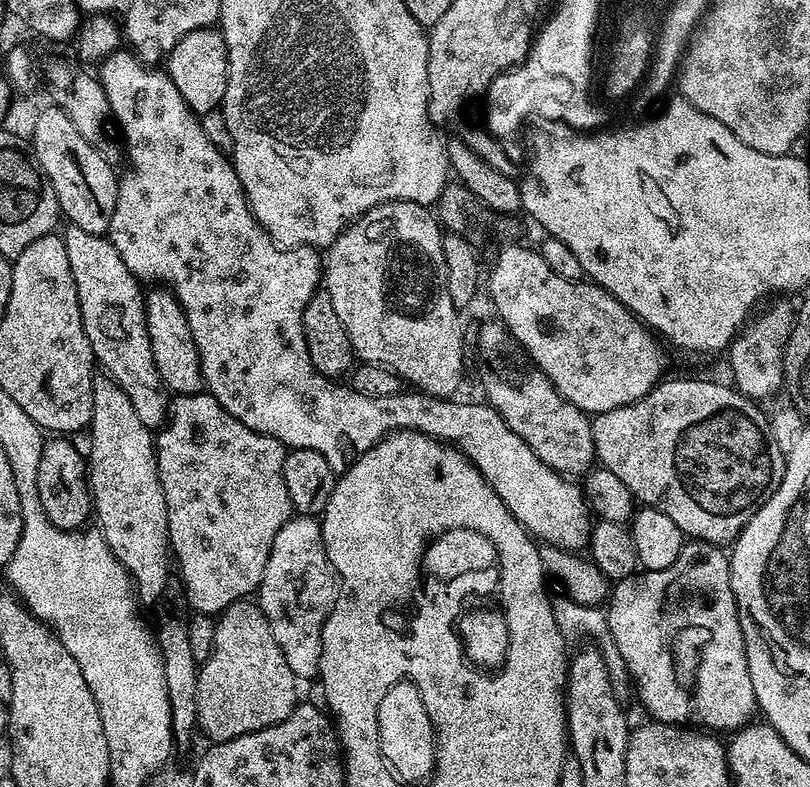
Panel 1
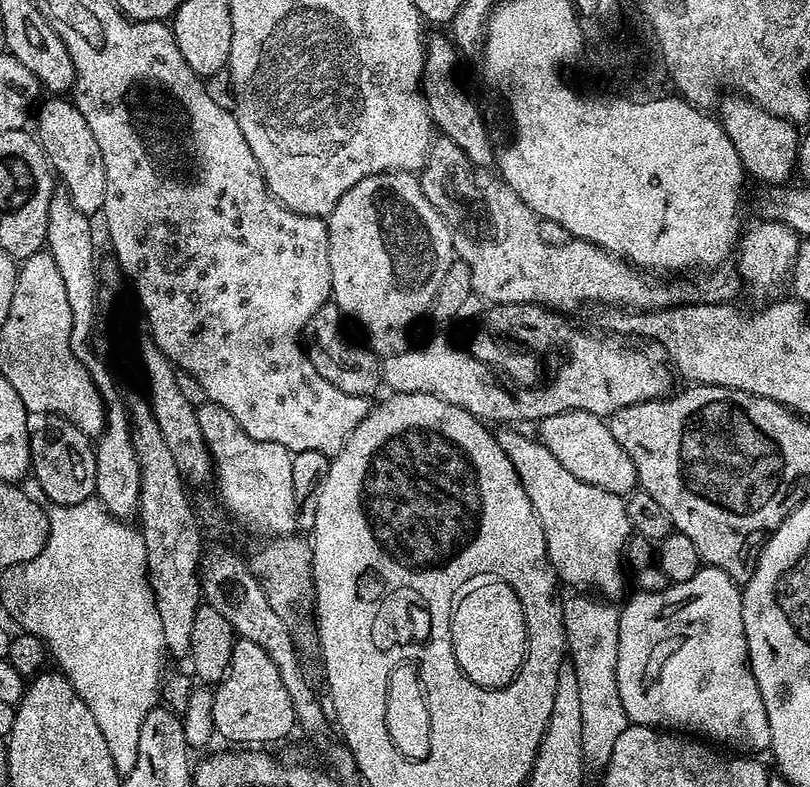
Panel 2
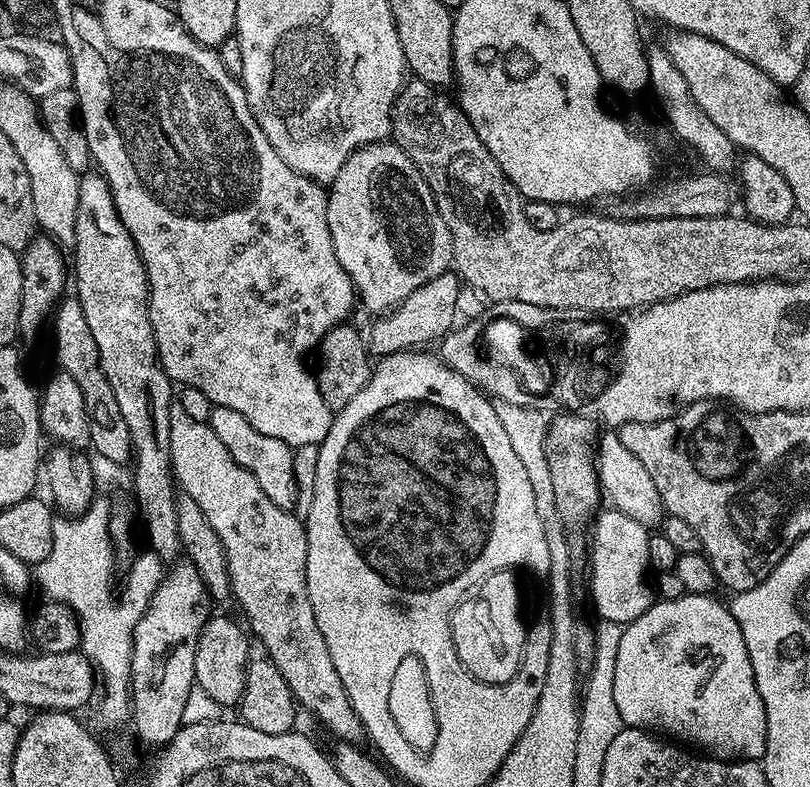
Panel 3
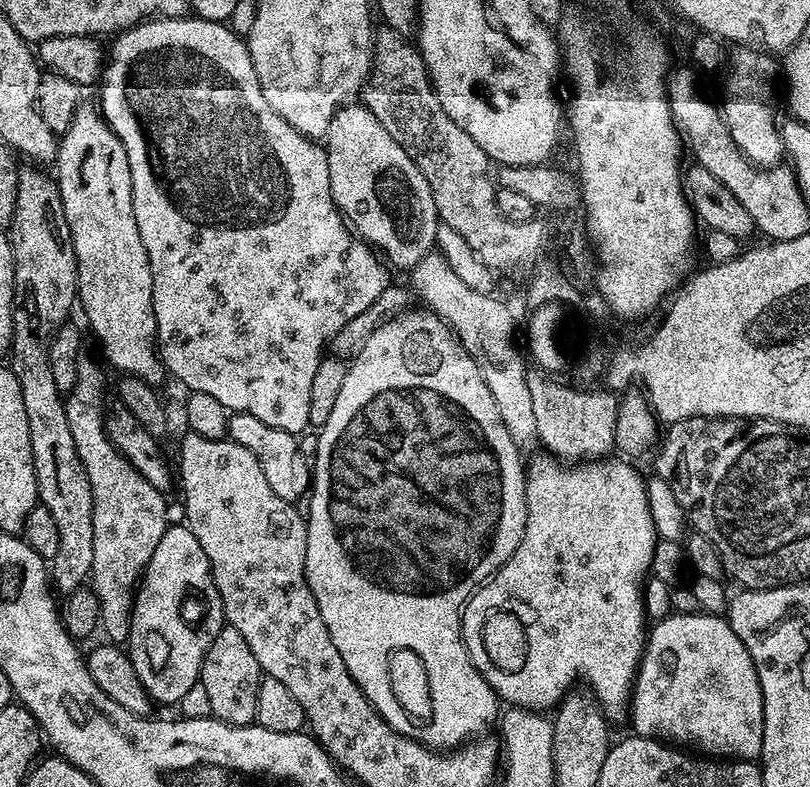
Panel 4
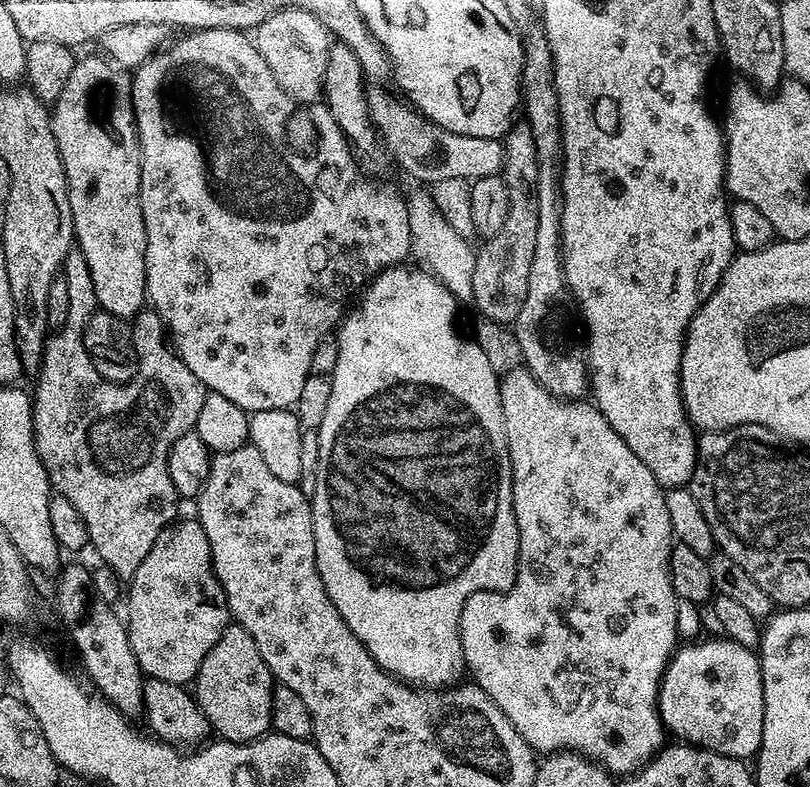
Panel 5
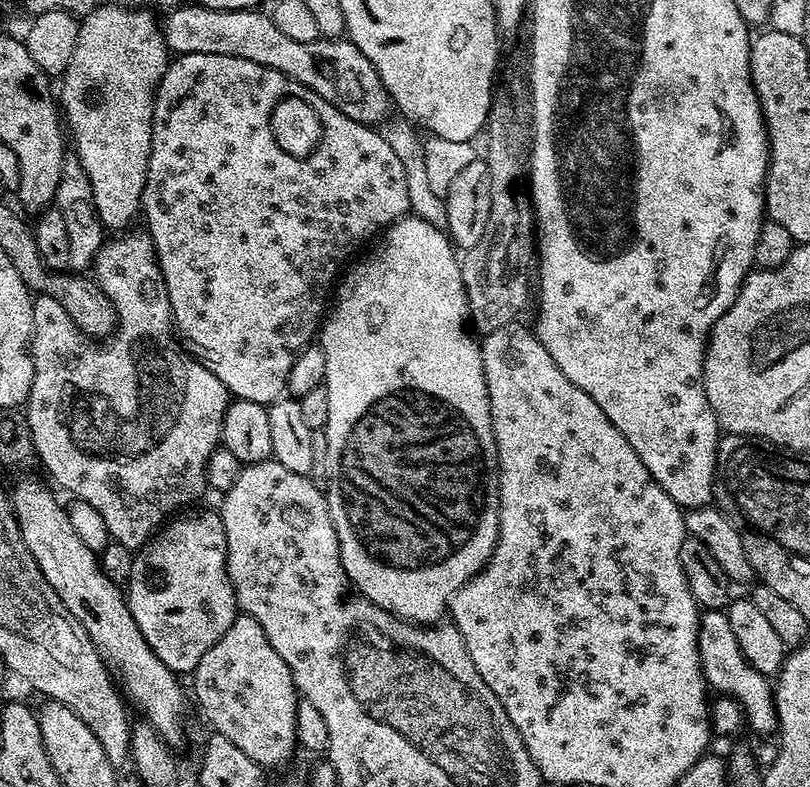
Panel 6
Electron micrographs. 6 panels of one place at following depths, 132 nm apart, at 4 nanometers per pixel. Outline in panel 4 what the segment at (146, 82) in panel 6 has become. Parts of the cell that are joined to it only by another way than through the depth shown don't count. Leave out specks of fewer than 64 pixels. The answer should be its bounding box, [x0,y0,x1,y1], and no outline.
[54,114,166,386]

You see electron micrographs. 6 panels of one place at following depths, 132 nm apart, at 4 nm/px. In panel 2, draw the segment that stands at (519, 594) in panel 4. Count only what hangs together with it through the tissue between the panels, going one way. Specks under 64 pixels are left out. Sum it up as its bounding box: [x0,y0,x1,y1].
[448,578,528,688]

